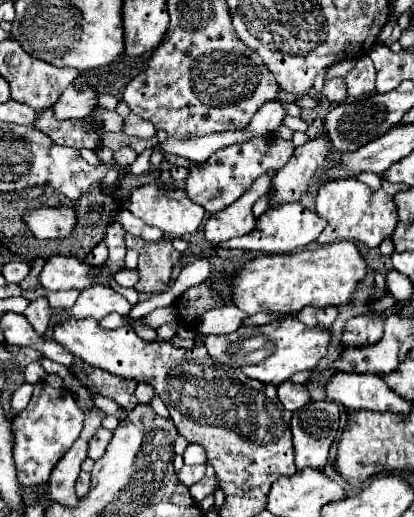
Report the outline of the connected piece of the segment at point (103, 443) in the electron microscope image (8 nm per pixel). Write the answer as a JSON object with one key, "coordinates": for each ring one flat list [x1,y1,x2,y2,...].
{"coordinates":[[103,427,95,433,95,437,93,437,91,443,89,443,89,457,91,457,93,461,97,461,97,459,103,457,103,453,105,453,111,437,113,437,113,433,111,433,109,429,103,429]]}

